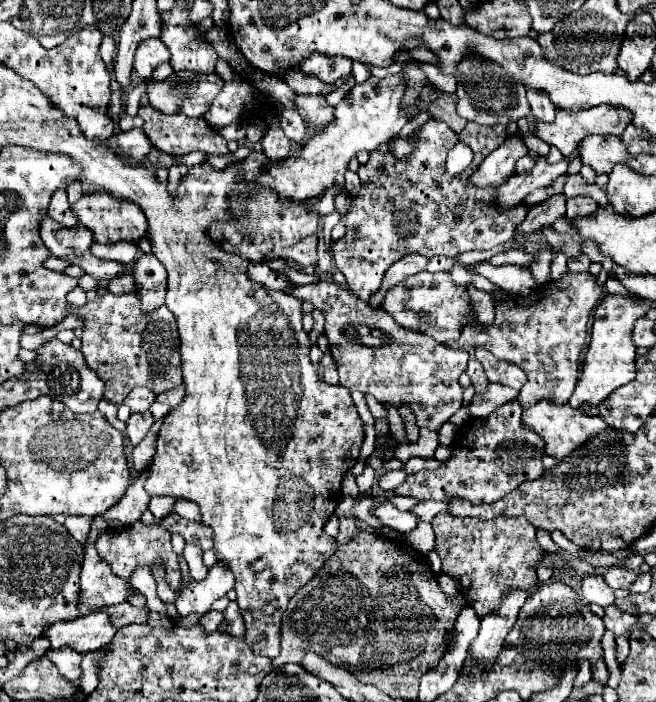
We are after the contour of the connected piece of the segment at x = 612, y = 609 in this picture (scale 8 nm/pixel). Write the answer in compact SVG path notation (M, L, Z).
M611 604L609 608L605 608L603 622L605 622L605 628L611 630L615 636L623 636L623 634L627 634L627 630L629 630L631 626L637 624L637 618L631 616L631 614L621 612L615 604Z

